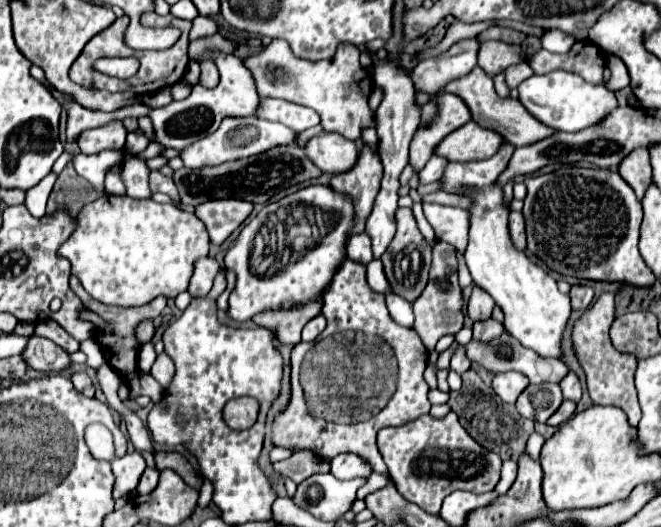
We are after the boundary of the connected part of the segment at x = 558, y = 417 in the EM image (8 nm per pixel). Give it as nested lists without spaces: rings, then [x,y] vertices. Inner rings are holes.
[[[564,399],[562,405],[560,405],[560,409],[548,419],[548,425],[554,425],[556,427],[556,425],[568,421],[574,415],[574,411],[576,411],[576,403],[572,403],[570,399]]]

